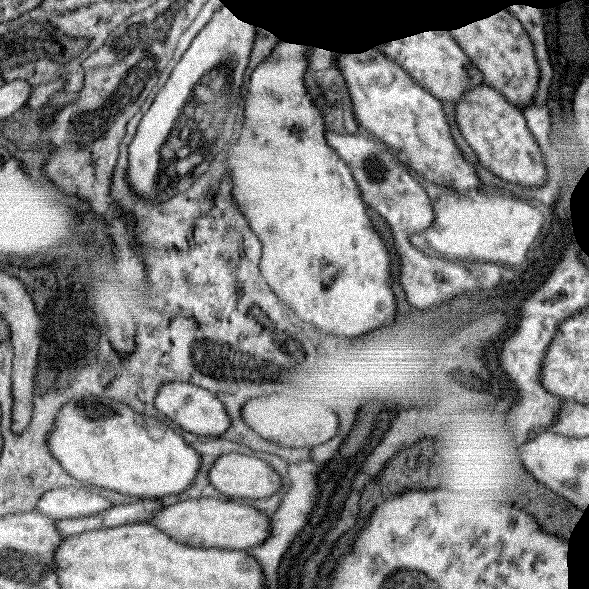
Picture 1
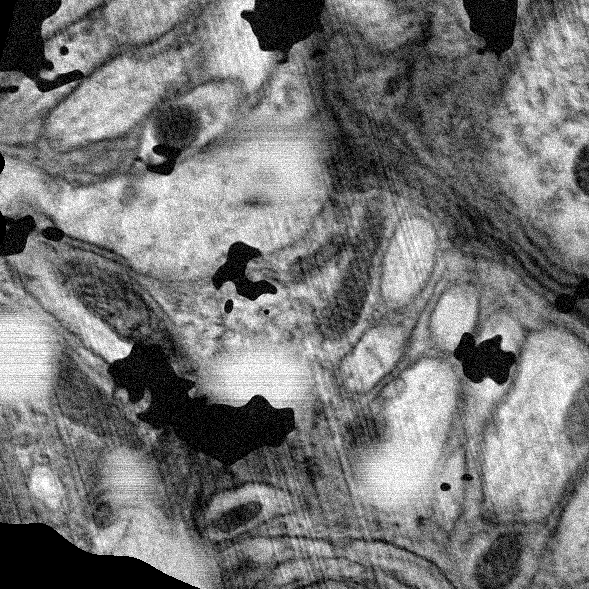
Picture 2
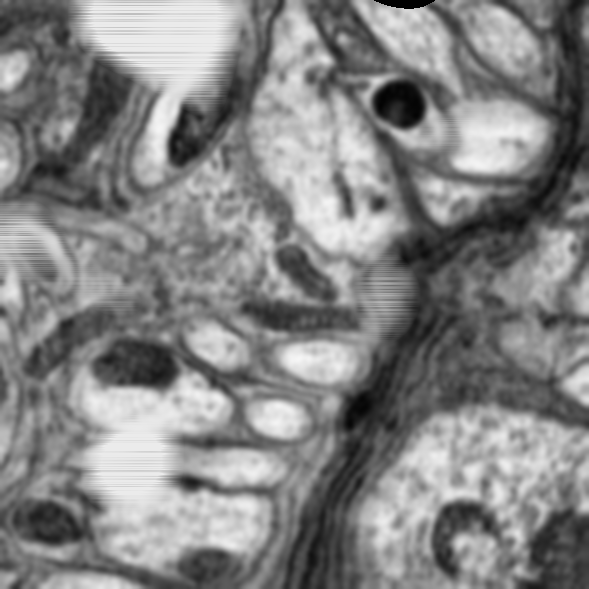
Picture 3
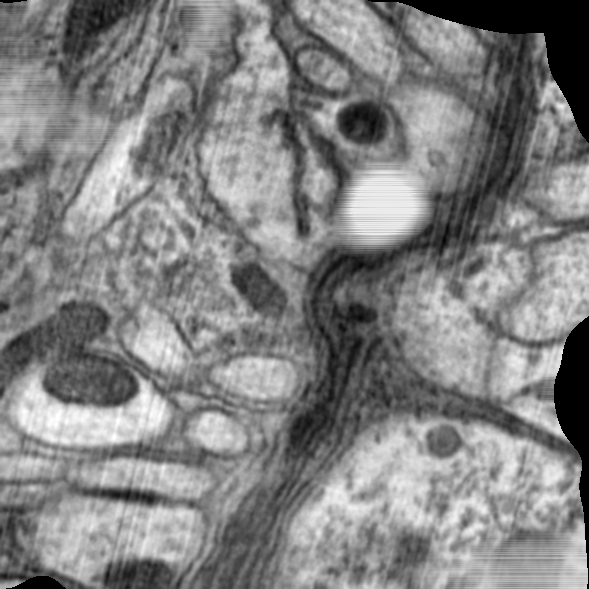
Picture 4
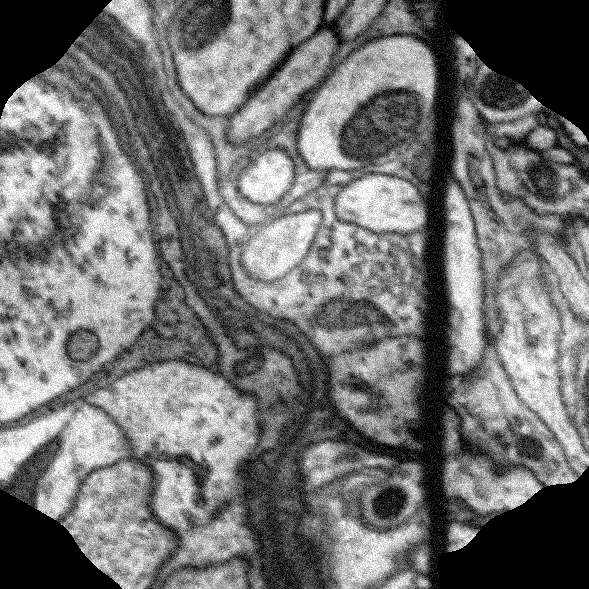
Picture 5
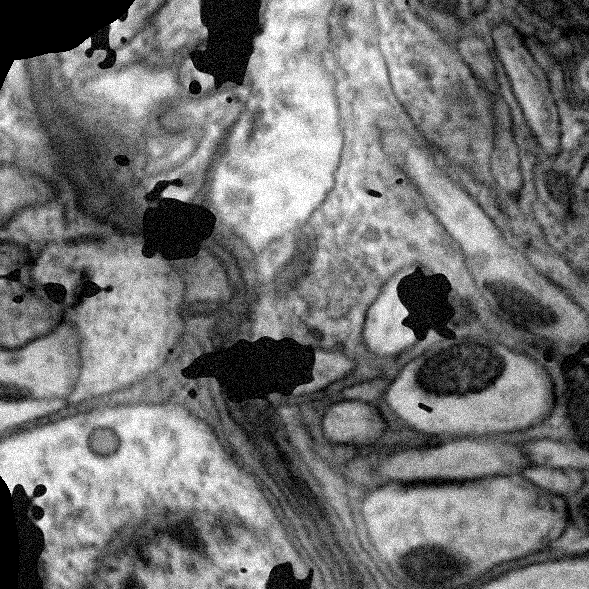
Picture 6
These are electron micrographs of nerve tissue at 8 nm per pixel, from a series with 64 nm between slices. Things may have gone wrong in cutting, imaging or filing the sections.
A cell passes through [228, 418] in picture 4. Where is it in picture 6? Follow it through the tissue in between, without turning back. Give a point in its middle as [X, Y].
[355, 423]

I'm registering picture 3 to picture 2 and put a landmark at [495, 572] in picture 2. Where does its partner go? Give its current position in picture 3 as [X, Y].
[48, 522]

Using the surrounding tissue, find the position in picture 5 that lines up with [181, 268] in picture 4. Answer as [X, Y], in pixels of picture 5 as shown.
[411, 271]

